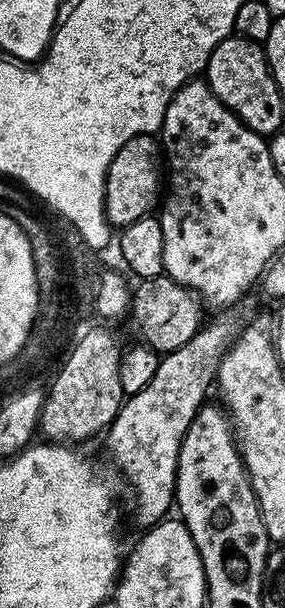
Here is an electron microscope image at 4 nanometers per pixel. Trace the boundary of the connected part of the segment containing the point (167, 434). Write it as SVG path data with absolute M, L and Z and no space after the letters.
M232 306L226 310L216 311L215 317L212 320L210 317L200 327L199 332L193 334L193 338L189 338L189 342L185 342L185 346L166 353L160 359L153 378L149 378L149 386L130 393L124 399L123 405L119 407L119 413L115 416L111 427L106 429L107 452L111 455L112 462L123 471L123 476L127 479L128 486L131 487L131 496L135 499L135 505L132 506L131 512L135 515L136 522L140 524L140 529L150 528L170 513L167 511L172 511L181 442L185 438L193 418L208 399L207 391L210 388L212 391L213 385L216 383L223 355L231 349L235 339L243 333L244 328L253 318L252 313L238 312L239 310L238 307Z

